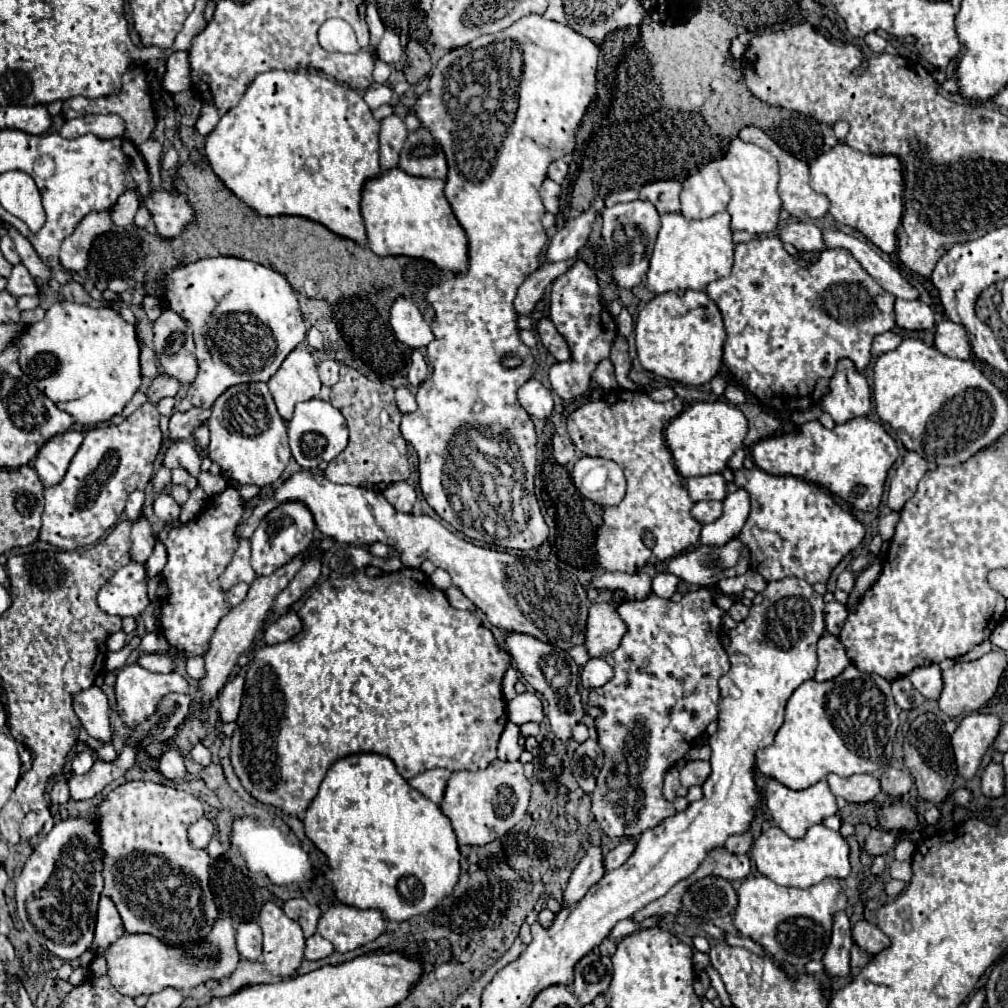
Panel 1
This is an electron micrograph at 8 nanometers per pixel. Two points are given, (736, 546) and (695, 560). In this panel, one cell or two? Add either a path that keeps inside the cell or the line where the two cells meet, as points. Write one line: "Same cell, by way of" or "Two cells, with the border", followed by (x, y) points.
Same cell, by way of (721, 564)

